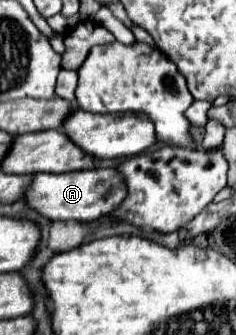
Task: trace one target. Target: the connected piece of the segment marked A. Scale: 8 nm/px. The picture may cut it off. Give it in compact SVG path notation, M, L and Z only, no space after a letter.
M91 169L71 173L37 173L27 187L25 203L51 221L95 221L111 213L125 199L125 185L115 169Z

